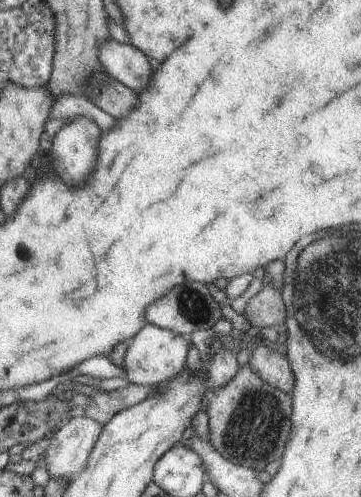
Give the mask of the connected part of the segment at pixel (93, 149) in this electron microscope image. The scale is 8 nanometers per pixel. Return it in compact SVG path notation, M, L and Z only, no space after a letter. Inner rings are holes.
M73 117L64 121L63 127L53 138L52 149L55 155L55 167L59 173L59 179L67 183L69 187L81 187L87 181L87 175L95 169L95 159L99 157L99 139L101 131L93 125L91 119L85 117Z

